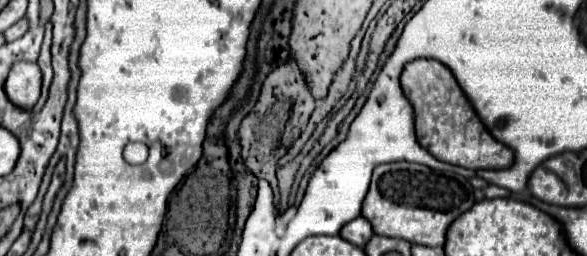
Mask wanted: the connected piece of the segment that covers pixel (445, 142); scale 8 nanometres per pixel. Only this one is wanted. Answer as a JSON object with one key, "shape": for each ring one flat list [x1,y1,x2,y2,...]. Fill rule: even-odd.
{"shape":[[417,58,405,66,401,74,401,86,415,108,415,128,419,144,427,148,435,158,473,170,499,170,509,168,515,162,513,150,491,136,491,132,485,128,479,114,471,106,469,98,457,84,453,72,445,64,433,58]]}

